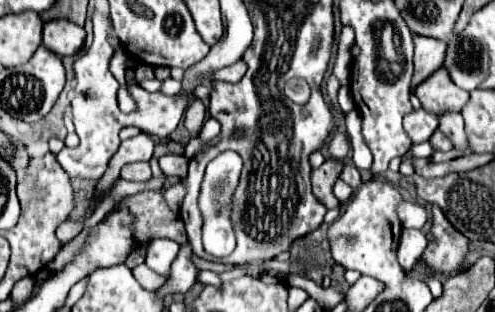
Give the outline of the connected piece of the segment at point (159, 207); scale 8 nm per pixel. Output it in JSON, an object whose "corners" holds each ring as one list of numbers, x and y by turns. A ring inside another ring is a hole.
{"corners":[[163,189,129,195,121,199,115,209,127,209,131,213,133,237,139,245,157,237,169,237,179,245,187,243,183,221,177,213,169,211,163,199]]}

